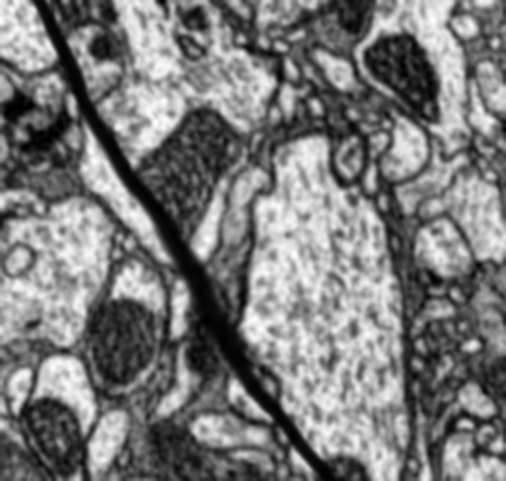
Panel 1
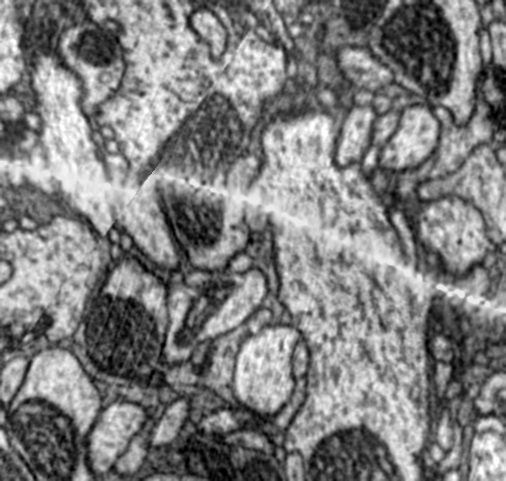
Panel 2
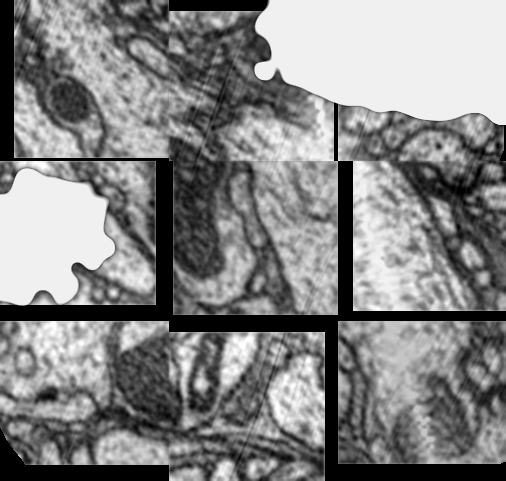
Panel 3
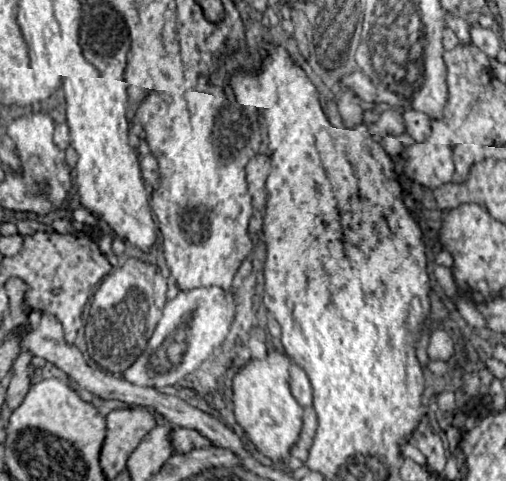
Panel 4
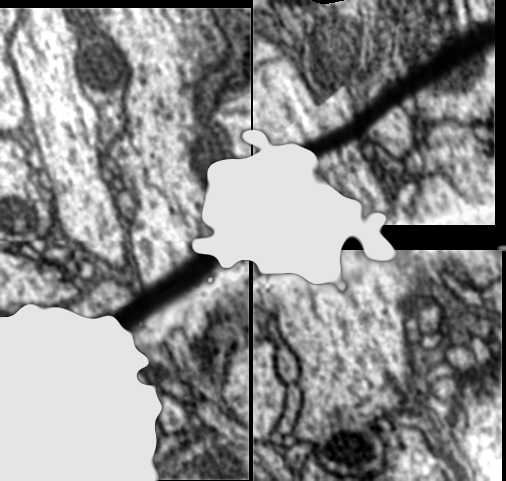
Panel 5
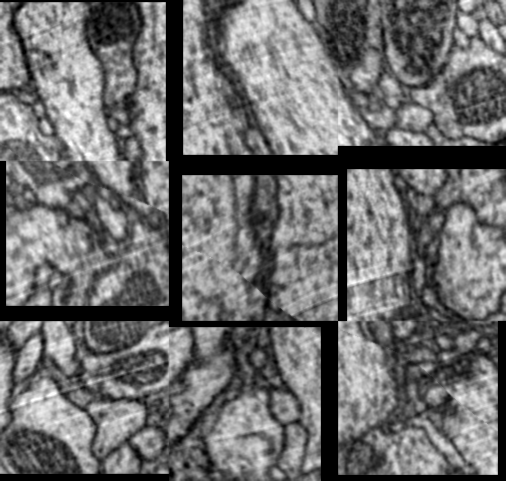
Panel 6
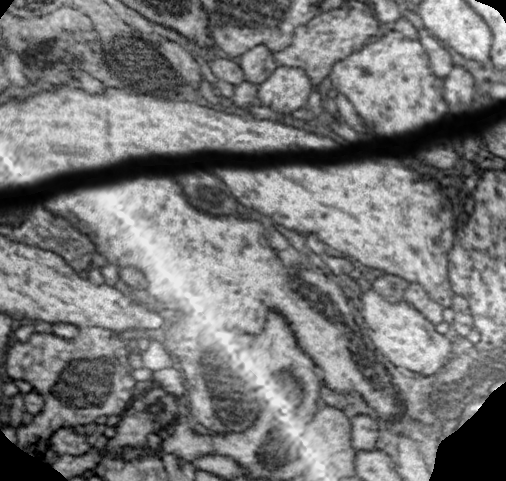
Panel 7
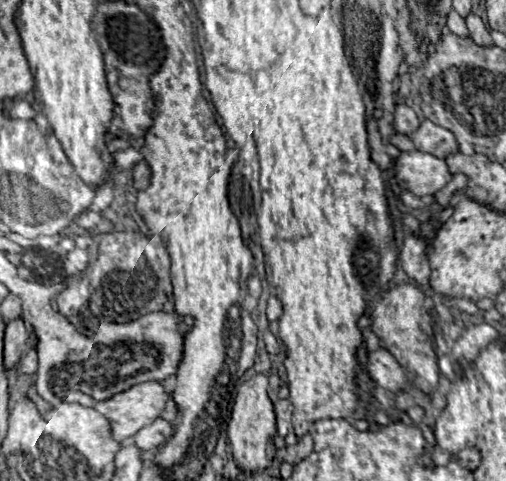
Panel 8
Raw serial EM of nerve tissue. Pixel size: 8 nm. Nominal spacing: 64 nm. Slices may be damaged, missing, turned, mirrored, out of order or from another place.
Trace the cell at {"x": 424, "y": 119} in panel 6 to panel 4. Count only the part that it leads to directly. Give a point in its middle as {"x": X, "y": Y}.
{"x": 391, "y": 124}

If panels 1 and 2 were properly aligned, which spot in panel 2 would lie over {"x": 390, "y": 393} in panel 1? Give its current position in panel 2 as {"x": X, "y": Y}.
{"x": 415, "y": 379}

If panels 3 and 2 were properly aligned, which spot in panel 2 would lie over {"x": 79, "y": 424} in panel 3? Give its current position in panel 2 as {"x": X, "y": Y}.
{"x": 34, "y": 336}

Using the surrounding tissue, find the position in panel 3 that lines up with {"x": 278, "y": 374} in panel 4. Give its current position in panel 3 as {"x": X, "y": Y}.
{"x": 311, "y": 381}

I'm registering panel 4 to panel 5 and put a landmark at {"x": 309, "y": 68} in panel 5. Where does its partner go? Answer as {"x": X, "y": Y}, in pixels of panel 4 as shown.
{"x": 310, "y": 54}

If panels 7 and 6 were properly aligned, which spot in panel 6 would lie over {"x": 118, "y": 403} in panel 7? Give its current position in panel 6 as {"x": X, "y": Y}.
{"x": 53, "y": 202}

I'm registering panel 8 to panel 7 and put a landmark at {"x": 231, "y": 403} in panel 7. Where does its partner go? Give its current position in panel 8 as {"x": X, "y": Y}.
{"x": 95, "y": 320}

